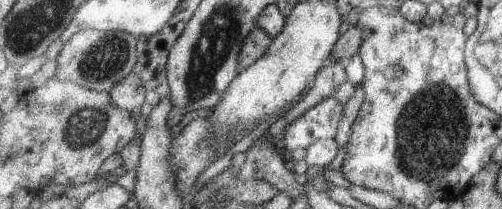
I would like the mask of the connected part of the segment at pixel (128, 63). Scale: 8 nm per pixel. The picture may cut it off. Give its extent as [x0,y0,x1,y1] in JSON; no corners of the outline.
[58,29,139,93]

